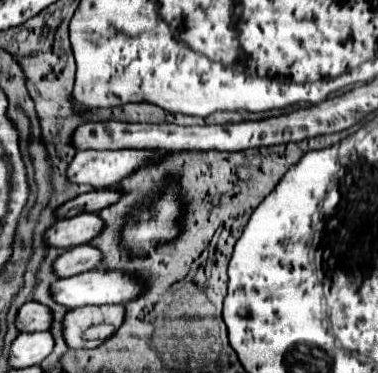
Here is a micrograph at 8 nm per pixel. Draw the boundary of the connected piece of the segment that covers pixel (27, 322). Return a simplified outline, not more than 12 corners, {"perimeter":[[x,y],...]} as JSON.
{"perimeter":[[25,303],[17,327],[27,333],[47,331],[53,321],[47,305]]}

